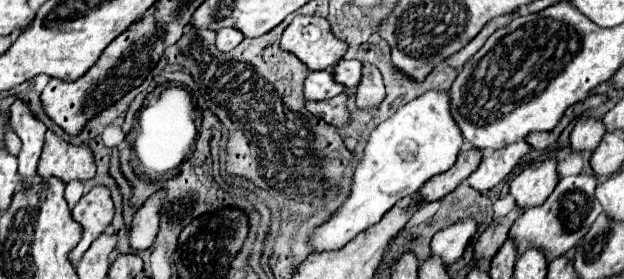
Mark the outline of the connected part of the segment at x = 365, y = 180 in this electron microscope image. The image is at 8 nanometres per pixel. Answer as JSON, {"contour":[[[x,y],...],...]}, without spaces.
{"contour":[[[430,90],[428,94],[422,94],[420,98],[404,104],[394,116],[384,120],[382,124],[376,126],[376,130],[370,134],[368,144],[364,148],[362,160],[354,168],[352,176],[352,186],[350,186],[350,196],[344,200],[344,204],[318,228],[312,230],[310,234],[310,246],[312,252],[324,252],[324,250],[340,250],[348,240],[352,240],[358,232],[370,228],[372,224],[380,222],[380,218],[402,198],[412,196],[426,180],[430,180],[436,174],[446,172],[454,162],[464,144],[464,138],[460,134],[460,128],[456,122],[452,122],[450,116],[450,106],[448,106],[448,92],[440,94]]]}

